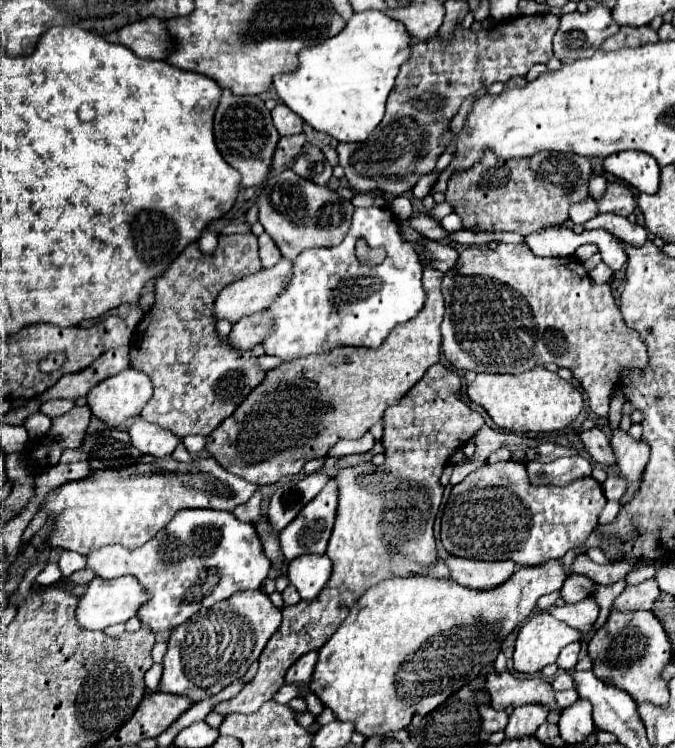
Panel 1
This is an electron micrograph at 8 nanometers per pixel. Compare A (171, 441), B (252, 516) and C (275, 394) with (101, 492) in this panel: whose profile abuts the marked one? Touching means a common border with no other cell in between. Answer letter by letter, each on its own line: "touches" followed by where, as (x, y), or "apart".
A: touches (156, 456)
B: touches (247, 501)
C: touches (232, 472)

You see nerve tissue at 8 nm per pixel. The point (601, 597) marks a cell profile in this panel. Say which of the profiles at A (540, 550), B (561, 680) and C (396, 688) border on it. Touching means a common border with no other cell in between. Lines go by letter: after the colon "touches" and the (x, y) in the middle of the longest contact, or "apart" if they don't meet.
A: apart
B: apart
C: touches (610, 584)

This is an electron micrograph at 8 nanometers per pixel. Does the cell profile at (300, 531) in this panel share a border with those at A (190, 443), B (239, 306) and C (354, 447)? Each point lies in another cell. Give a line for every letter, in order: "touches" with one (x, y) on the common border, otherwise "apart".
A: apart
B: apart
C: apart

